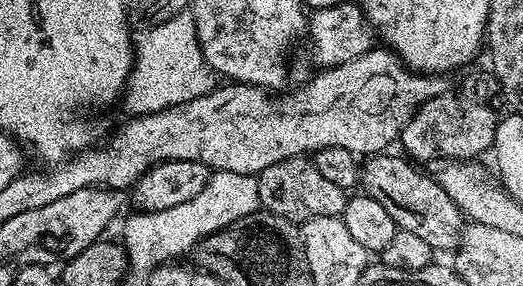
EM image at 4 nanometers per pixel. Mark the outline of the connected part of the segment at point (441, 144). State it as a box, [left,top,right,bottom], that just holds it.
[400,73,500,163]

